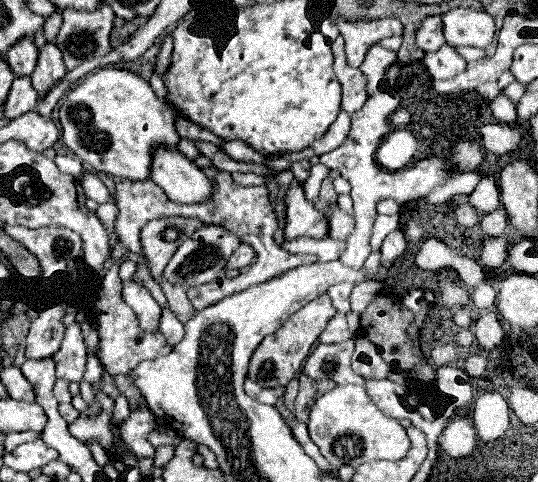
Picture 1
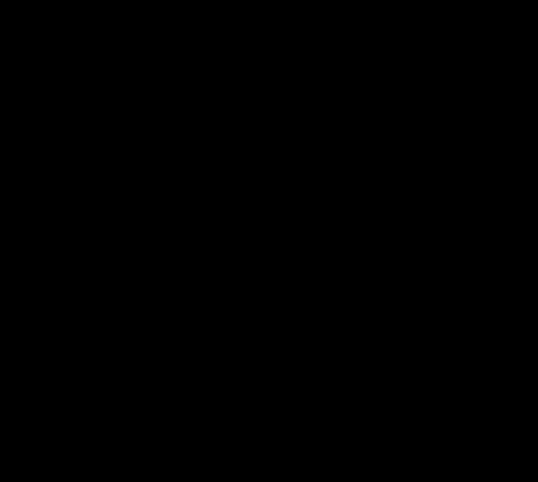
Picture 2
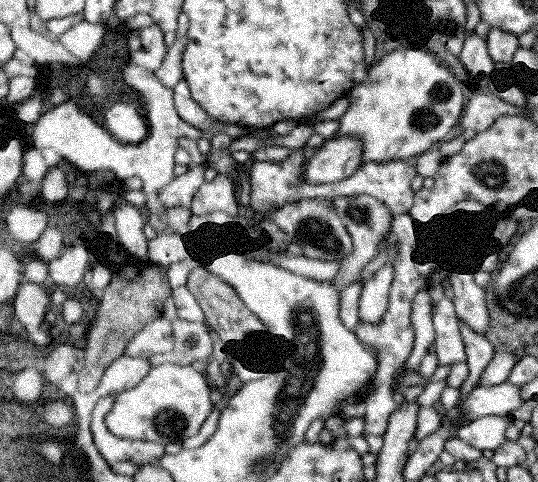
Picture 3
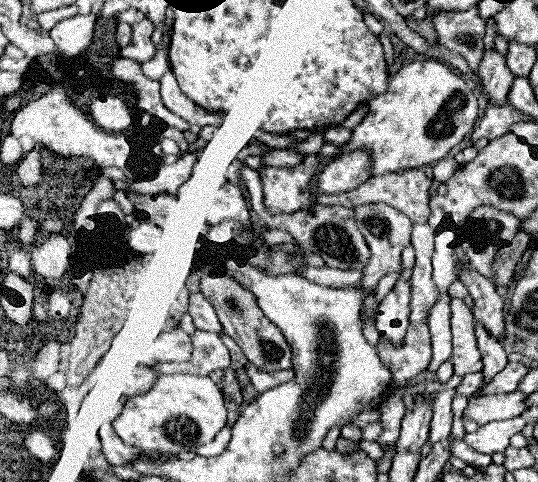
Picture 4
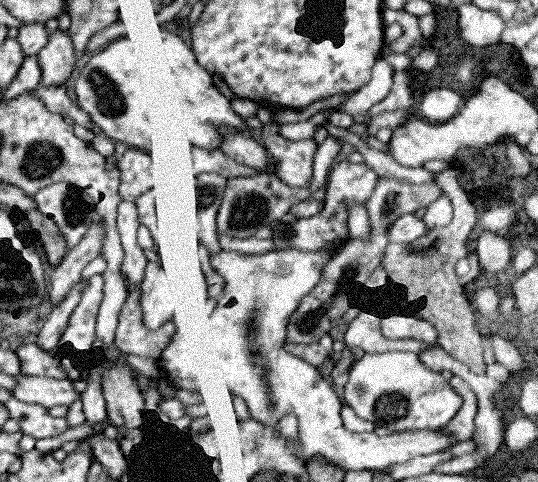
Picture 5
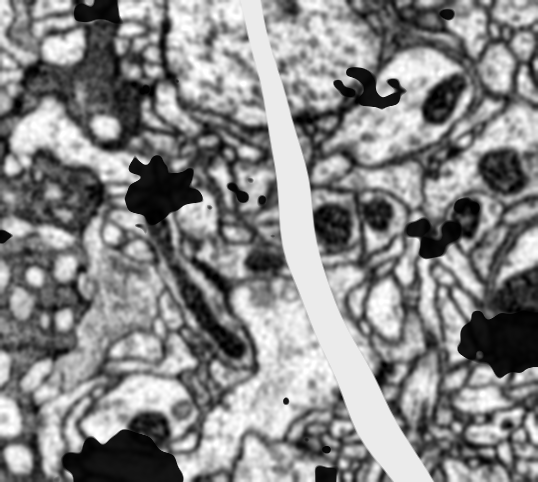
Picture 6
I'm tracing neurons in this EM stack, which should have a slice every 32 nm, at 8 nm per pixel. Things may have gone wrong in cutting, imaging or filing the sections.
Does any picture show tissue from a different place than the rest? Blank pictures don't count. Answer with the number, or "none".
none

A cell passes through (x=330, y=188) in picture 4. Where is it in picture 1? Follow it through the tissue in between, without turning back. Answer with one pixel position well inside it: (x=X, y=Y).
(x=179, y=178)

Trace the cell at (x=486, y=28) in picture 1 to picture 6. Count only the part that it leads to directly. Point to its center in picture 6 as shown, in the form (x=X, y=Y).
(x=58, y=1)

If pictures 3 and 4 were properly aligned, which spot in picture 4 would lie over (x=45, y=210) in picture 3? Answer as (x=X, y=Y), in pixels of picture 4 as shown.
(x=20, y=196)

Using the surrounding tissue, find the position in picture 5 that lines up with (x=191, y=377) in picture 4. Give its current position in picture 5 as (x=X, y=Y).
(x=382, y=353)

